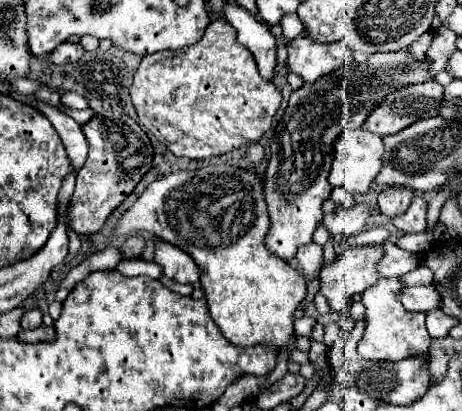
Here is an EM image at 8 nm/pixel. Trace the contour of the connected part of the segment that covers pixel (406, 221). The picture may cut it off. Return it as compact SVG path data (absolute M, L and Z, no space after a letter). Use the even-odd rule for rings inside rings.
M416 195L408 207L408 211L394 219L394 225L402 231L402 233L424 233L428 229L428 219L426 213L428 211L428 203L424 201L422 195Z

